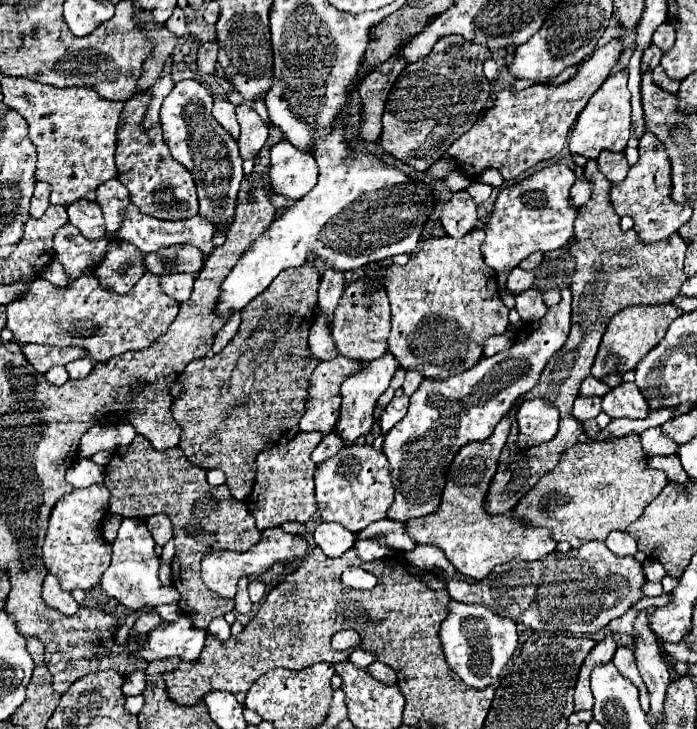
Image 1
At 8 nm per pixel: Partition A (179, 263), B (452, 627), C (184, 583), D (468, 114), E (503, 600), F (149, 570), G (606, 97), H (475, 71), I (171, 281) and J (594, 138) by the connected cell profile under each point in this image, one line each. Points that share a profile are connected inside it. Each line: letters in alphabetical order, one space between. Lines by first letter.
A
B
C
D H
E
F
G J
I

